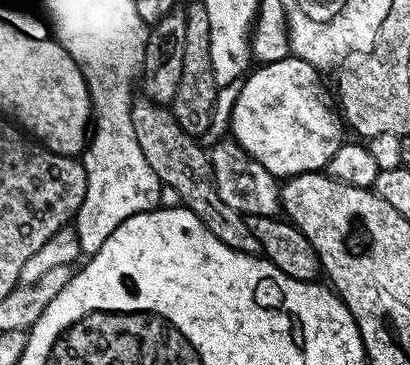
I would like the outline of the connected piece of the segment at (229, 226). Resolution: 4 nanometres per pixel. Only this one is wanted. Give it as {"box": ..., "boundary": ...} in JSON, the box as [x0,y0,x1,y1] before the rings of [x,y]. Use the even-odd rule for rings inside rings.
{"box":[134,103,262,256],"boundary":[[[153,103],[139,104],[134,110],[134,126],[136,137],[140,139],[140,149],[148,159],[148,165],[156,171],[167,190],[175,189],[182,196],[181,204],[191,209],[194,214],[220,239],[220,243],[228,243],[241,253],[257,256],[262,253],[256,235],[248,227],[246,217],[228,207],[220,199],[218,188],[214,182],[214,168],[210,165],[209,152],[201,149],[199,138],[188,135],[178,122],[178,117],[169,108],[159,107]]]}

